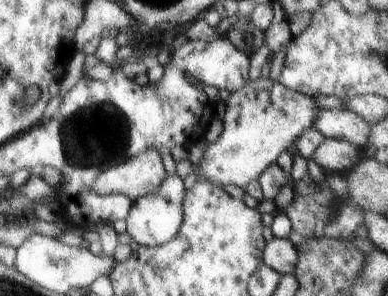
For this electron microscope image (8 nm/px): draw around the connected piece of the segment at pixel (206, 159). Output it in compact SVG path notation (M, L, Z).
M265 73L257 80L249 80L245 87L235 89L229 95L225 104L225 114L222 119L223 131L215 143L209 143L203 153L203 161L198 163L205 180L218 186L235 185L246 189L251 181L258 181L259 176L269 165L273 165L283 152L295 153L295 143L301 133L313 129L317 115L321 115L316 99L287 89L285 85L272 81Z

